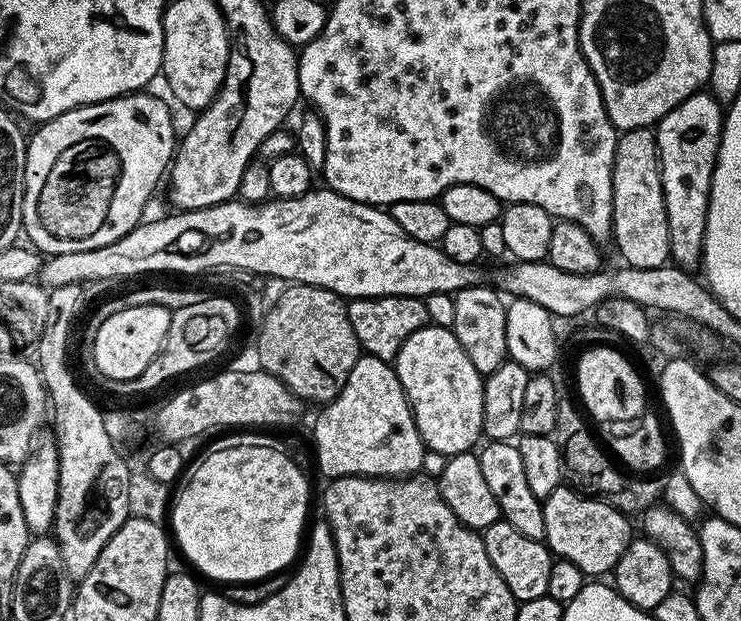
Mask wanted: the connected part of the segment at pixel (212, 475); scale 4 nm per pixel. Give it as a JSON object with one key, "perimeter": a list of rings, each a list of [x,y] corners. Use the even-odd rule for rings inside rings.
{"perimeter":[[[236,444],[233,448],[214,449],[213,452],[189,474],[188,481],[185,482],[184,489],[180,492],[180,501],[174,506],[172,504],[170,508],[170,516],[172,512],[171,535],[174,537],[175,543],[176,540],[180,543],[180,548],[184,551],[185,558],[193,564],[191,567],[195,569],[197,573],[205,572],[212,580],[233,580],[234,583],[240,584],[243,580],[264,580],[267,576],[272,576],[275,572],[282,571],[292,559],[295,561],[302,548],[302,537],[306,532],[304,519],[308,516],[308,480],[304,477],[304,471],[305,469],[297,464],[287,451],[279,452],[278,449],[271,448],[268,444]]]}

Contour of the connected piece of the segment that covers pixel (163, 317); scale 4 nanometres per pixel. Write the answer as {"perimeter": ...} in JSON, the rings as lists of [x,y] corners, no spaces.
{"perimeter":[[[161,304],[146,306],[130,306],[126,310],[118,310],[118,314],[110,314],[98,328],[94,339],[93,358],[97,369],[111,380],[129,380],[138,378],[150,362],[164,347],[168,339],[173,309]]]}

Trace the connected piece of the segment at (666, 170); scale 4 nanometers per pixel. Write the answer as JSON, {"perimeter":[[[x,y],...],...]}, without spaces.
{"perimeter":[[[701,90],[682,102],[655,125],[656,150],[660,154],[662,194],[668,215],[668,250],[678,268],[695,269],[704,254],[704,235],[712,175],[724,129],[725,109],[711,91]]]}

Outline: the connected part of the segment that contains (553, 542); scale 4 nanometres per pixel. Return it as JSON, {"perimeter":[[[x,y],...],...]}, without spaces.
{"perimeter":[[[561,486],[555,488],[549,496],[543,497],[544,521],[546,530],[544,531],[544,543],[548,545],[548,551],[553,557],[574,562],[578,570],[584,572],[588,578],[604,578],[604,576],[615,569],[616,563],[622,558],[622,554],[634,539],[632,524],[625,513],[620,512],[614,506],[610,506],[605,500],[597,500],[595,496],[585,496],[583,492],[576,491],[571,486]]]}

